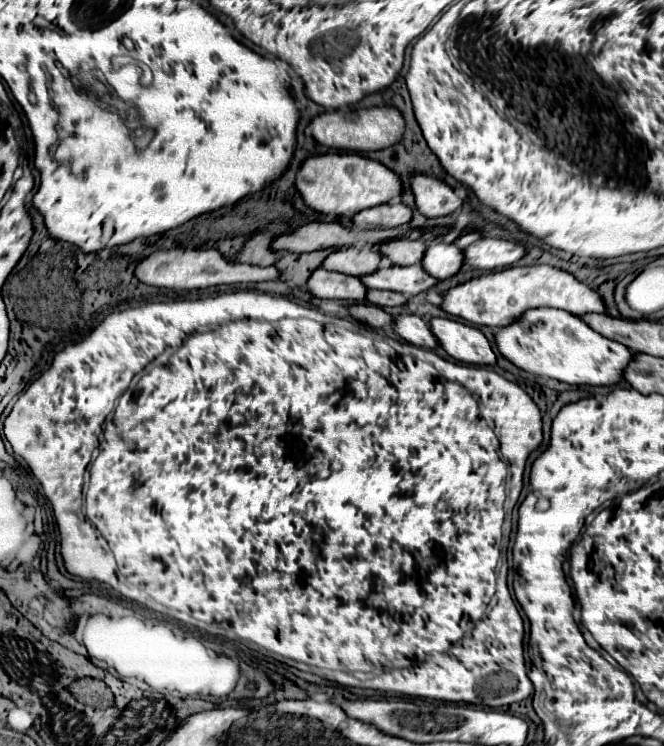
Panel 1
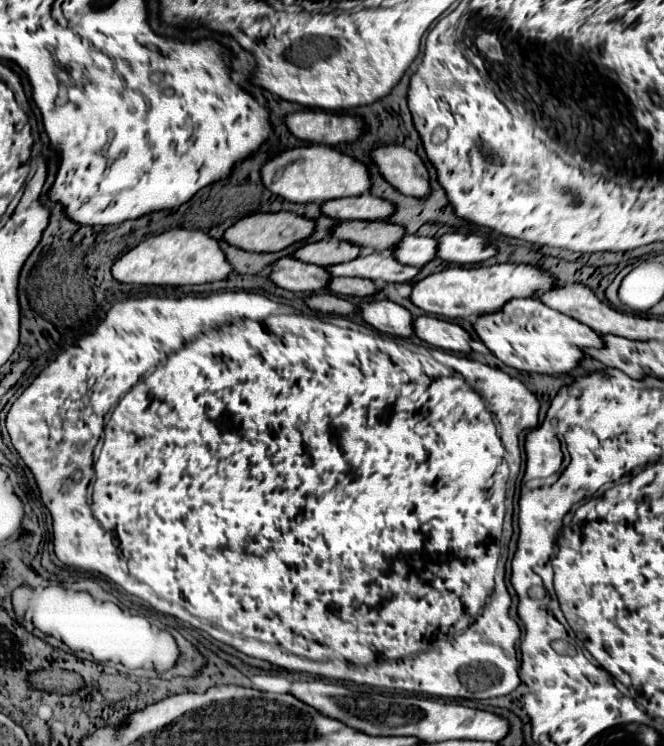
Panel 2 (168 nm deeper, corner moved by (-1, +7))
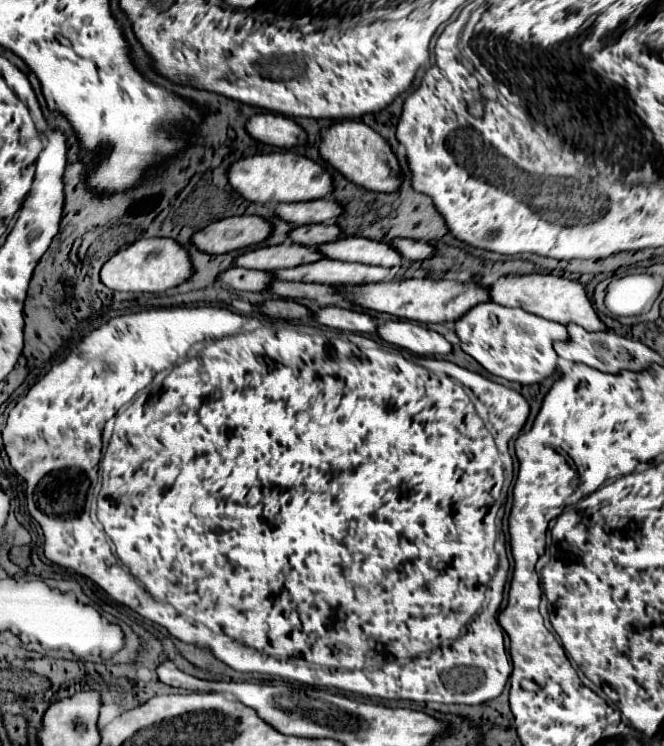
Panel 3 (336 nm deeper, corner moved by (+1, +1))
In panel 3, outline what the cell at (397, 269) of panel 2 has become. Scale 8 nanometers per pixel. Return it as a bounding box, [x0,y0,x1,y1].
[271,258,389,284]

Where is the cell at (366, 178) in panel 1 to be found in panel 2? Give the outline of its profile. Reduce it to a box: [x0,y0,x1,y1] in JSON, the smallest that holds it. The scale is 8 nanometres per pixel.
[261,144,371,204]

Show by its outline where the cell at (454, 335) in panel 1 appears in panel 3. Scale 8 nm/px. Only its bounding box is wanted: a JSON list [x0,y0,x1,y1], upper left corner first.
[377,320,451,356]

